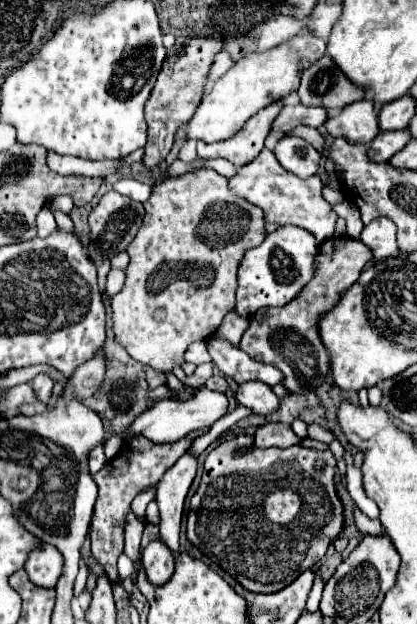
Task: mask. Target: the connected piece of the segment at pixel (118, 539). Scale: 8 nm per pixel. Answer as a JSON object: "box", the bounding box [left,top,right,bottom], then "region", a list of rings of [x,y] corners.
{"box":[90,428,209,583],"region":[[[209,428],[194,431],[186,437],[182,437],[180,441],[174,443],[164,443],[164,445],[156,445],[144,437],[132,437],[124,443],[122,451],[104,465],[104,469],[100,469],[94,475],[94,481],[98,485],[98,501],[94,505],[94,517],[90,523],[90,541],[92,541],[92,557],[96,559],[96,563],[102,567],[102,571],[106,571],[106,577],[112,583],[120,581],[118,569],[116,569],[116,561],[124,551],[124,527],[126,527],[126,515],[130,511],[130,503],[132,499],[146,491],[156,487],[158,479],[162,479],[162,475],[190,449],[192,441],[196,437],[200,437],[202,433],[207,432]]]}

